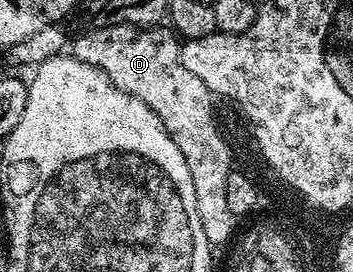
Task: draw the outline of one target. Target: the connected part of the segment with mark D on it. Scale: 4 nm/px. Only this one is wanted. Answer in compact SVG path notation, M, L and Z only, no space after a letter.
M107 24L104 28L89 27L89 32L84 32L80 37L73 39L70 44L71 55L77 60L87 64L95 64L126 94L138 98L138 102L146 102L154 114L166 126L166 134L182 150L182 158L186 158L186 166L190 166L190 178L194 178L194 198L198 202L198 218L202 218L202 231L206 233L208 243L213 246L231 241L238 232L238 218L230 214L226 202L226 178L232 173L232 150L229 141L216 129L216 116L212 113L212 100L214 94L191 70L182 66L180 57L181 41L175 31L164 26L154 28L139 28L133 24Z

